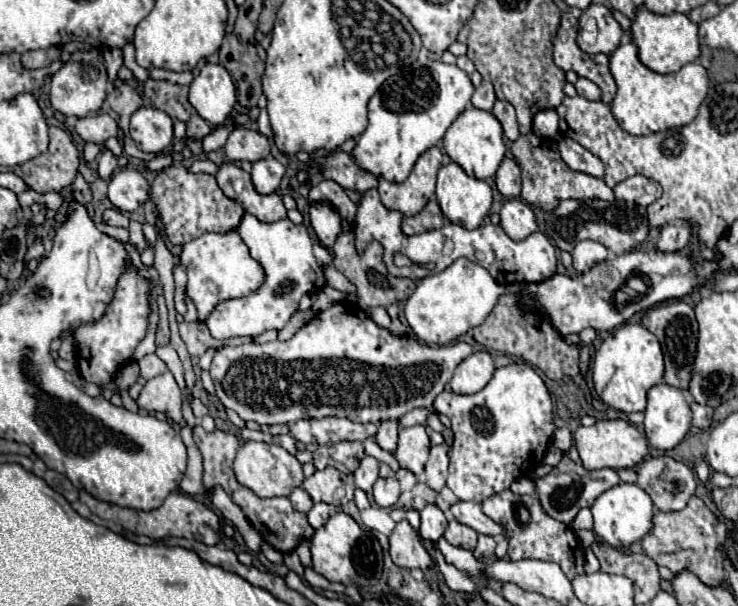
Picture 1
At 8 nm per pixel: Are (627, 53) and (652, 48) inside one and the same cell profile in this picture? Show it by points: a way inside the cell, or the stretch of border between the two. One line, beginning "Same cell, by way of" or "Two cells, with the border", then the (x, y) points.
Two cells, with the border (628, 38), (630, 42), (637, 46), (639, 61), (645, 67), (651, 69), (651, 71), (655, 71), (655, 73), (676, 73), (683, 65), (699, 60)

